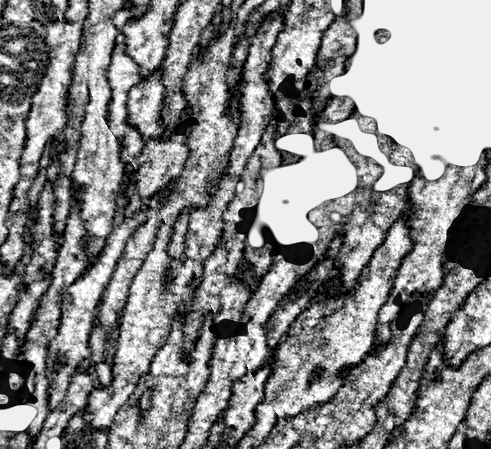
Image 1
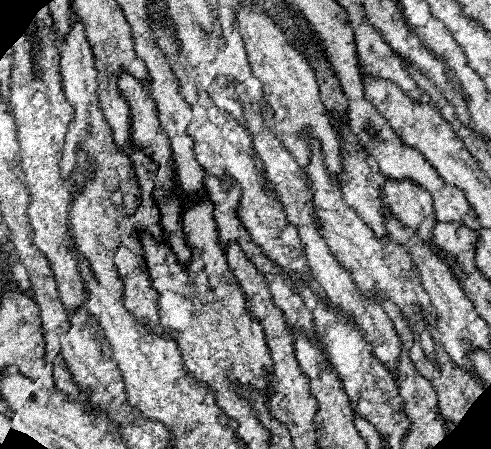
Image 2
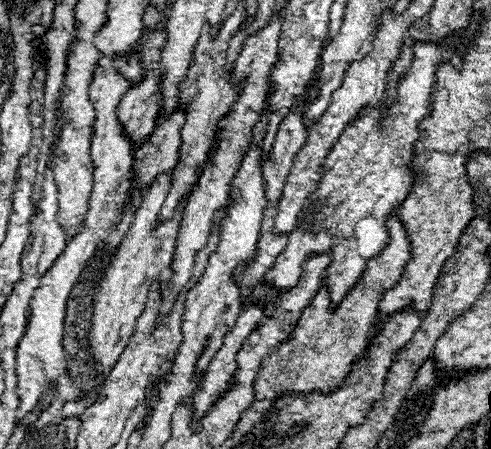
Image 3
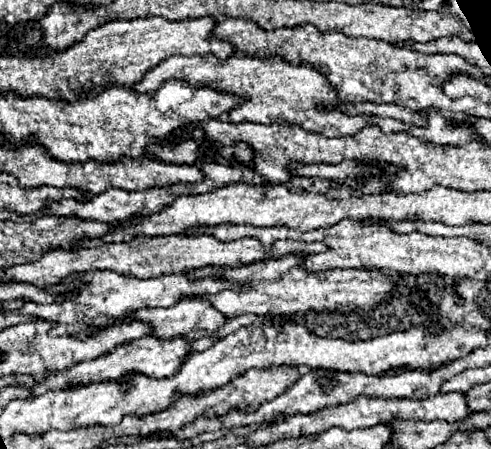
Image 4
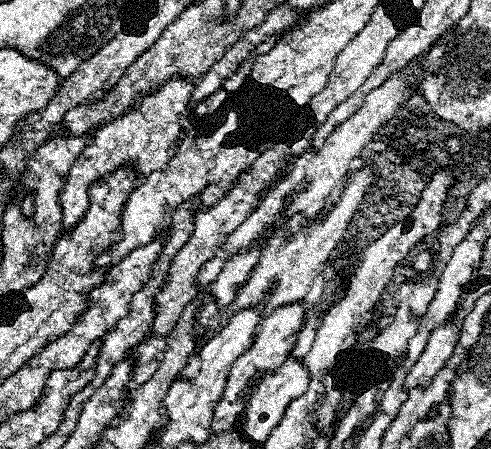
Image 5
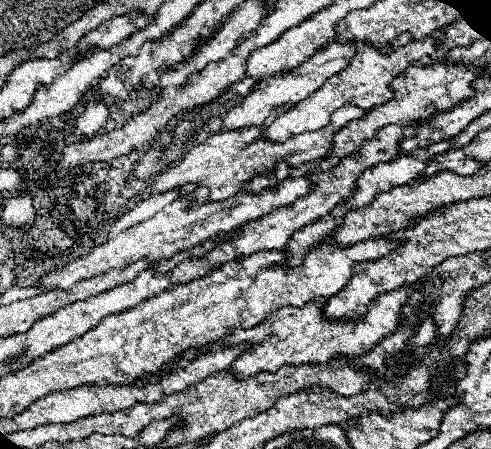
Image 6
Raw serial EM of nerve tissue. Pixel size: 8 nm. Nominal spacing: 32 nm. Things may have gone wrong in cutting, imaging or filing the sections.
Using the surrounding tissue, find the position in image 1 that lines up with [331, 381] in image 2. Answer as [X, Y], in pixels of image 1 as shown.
[333, 42]

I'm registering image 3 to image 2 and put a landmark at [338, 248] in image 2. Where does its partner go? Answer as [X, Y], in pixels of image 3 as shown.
[214, 142]

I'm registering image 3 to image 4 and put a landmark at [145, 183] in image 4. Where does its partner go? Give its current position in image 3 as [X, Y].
[295, 174]

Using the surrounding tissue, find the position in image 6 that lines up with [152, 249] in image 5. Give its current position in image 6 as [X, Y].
[331, 238]

